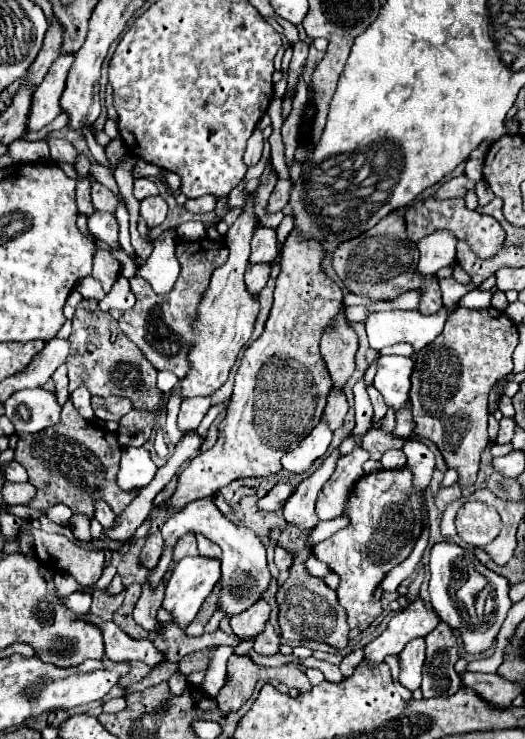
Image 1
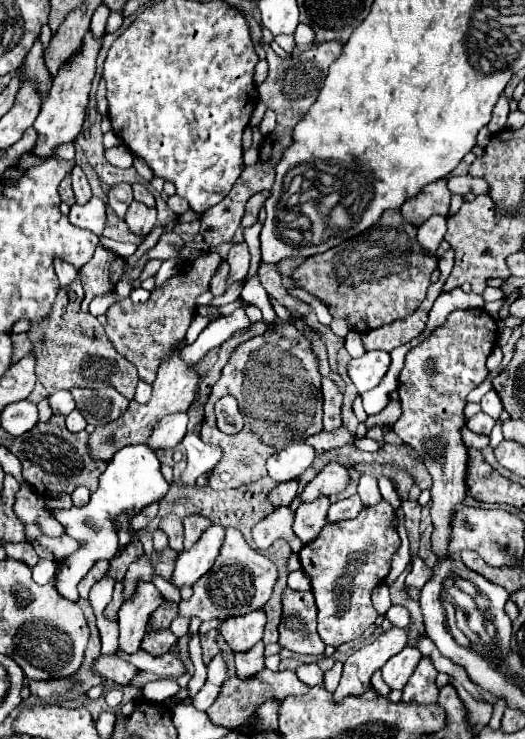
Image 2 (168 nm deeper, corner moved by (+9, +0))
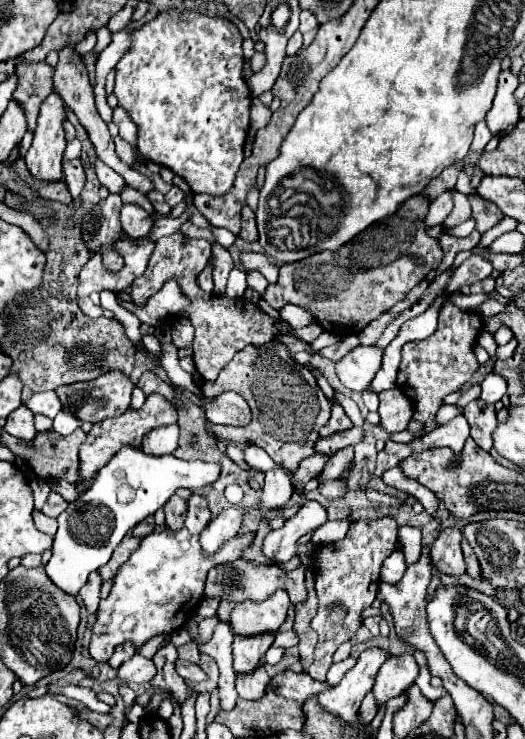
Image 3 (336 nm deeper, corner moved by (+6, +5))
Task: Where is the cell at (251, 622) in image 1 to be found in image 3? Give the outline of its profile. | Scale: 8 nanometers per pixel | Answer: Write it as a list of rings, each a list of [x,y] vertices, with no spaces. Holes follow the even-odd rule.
[[[234,634],[234,670],[236,672],[252,672],[258,664],[262,664],[262,658],[270,644],[274,642],[274,634],[254,634],[254,636],[238,636]]]

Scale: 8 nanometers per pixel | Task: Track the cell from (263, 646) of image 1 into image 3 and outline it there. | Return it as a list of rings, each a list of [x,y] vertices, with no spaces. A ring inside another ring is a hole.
[[[264,664],[254,668],[248,674],[236,674],[236,690],[240,698],[246,700],[258,700],[264,694],[264,688],[268,684],[270,676],[264,670]]]

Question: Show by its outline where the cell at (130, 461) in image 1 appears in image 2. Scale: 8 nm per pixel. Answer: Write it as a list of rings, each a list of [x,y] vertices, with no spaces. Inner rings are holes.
[[[129,445],[119,449],[113,459],[107,463],[107,469],[99,477],[99,487],[95,493],[91,493],[91,499],[83,507],[71,507],[53,511],[53,517],[65,527],[65,535],[77,539],[79,549],[71,553],[69,557],[63,557],[59,569],[55,571],[55,589],[69,601],[77,601],[77,585],[87,575],[89,567],[93,567],[97,561],[109,561],[119,551],[115,519],[125,513],[129,517],[139,515],[145,507],[151,503],[159,503],[169,491],[169,483],[165,481],[161,473],[161,461],[157,459],[155,451],[147,445]]]

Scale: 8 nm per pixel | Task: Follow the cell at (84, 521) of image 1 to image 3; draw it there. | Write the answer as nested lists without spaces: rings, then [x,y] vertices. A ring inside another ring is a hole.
[[[36,510],[32,516],[34,516],[34,524],[36,524],[36,528],[38,528],[40,532],[50,534],[50,536],[56,534],[56,530],[58,530],[56,518],[50,518],[50,516],[46,516],[44,512],[38,512],[38,510]]]

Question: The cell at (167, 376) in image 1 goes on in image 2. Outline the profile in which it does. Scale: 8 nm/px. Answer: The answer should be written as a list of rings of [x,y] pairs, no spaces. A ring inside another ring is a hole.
[[[139,381],[137,383],[137,389],[135,389],[135,397],[133,397],[133,401],[137,401],[137,403],[146,403],[151,399],[152,395],[152,385],[143,383],[143,381]]]

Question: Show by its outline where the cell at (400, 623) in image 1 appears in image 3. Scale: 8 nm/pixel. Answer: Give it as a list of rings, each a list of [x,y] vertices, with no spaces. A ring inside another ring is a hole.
[[[372,646],[364,650],[358,656],[358,662],[352,670],[348,670],[342,678],[342,682],[334,688],[328,688],[326,692],[318,694],[318,702],[326,712],[332,712],[334,716],[340,716],[344,722],[352,722],[360,710],[360,702],[364,700],[366,692],[372,690],[376,672],[388,658],[388,652],[384,648]]]

